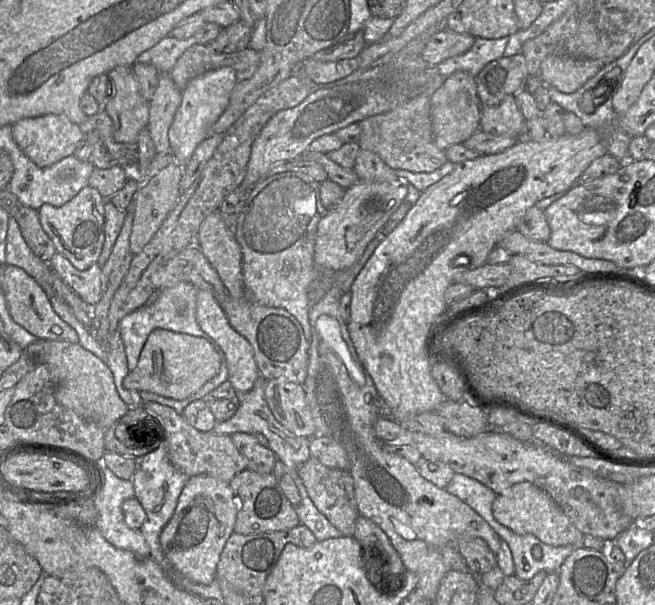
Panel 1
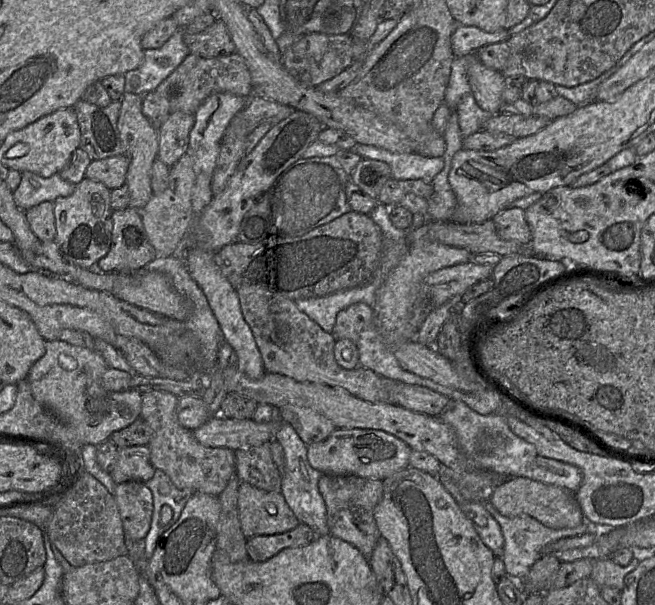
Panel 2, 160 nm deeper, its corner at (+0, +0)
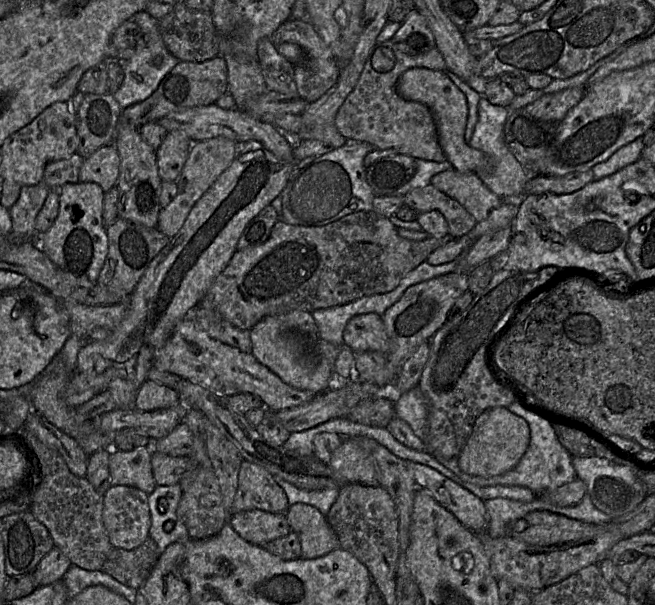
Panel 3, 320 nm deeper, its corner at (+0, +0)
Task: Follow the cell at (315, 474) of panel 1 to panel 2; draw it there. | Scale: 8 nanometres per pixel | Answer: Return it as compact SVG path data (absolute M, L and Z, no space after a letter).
M323 474L318 481L318 489L326 505L330 535L350 543L369 559L380 537L374 510L383 495L382 481L354 475Z

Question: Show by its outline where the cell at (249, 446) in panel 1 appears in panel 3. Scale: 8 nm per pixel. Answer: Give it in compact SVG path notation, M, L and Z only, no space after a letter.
M243 459L232 513L261 509L271 513L285 513L288 498L273 475L262 466Z

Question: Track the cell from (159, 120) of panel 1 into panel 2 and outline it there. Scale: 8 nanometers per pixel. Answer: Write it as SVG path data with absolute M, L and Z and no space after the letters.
M170 112L166 121L158 128L158 158L172 167L188 148L189 133L194 116L184 112Z

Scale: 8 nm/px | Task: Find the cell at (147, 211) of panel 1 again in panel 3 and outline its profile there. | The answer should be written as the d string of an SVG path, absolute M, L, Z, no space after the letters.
M224 137L194 142L187 160L176 180L177 195L165 207L162 207L156 228L170 239L173 238L185 223L195 203L214 184L218 177L229 167L237 156L238 144Z

